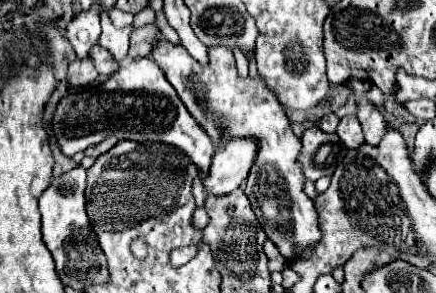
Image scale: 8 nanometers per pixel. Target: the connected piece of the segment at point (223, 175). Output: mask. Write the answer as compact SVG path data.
M229 141L213 153L209 171L201 177L201 183L209 195L221 197L235 191L253 165L253 153L257 153L257 141Z

